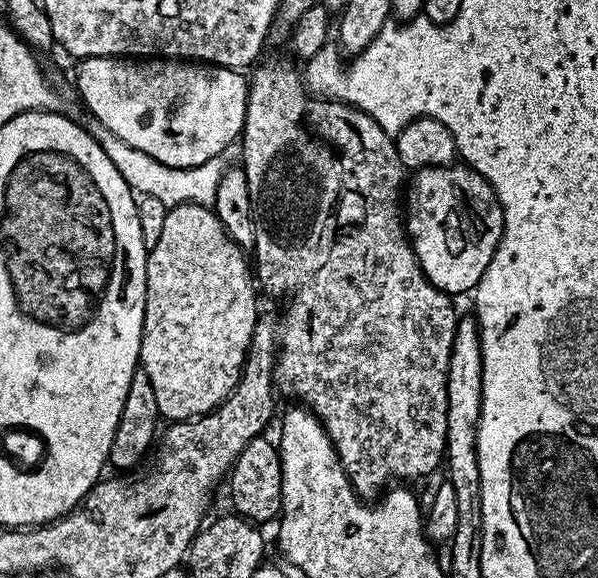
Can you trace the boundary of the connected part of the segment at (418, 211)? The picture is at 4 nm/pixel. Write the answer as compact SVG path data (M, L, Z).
M465 165L423 167L413 178L410 211L408 207L408 238L414 244L422 272L433 287L442 288L451 297L457 297L461 291L473 292L482 282L482 274L488 269L498 242L502 240L502 206L498 204L492 185L479 171Z

